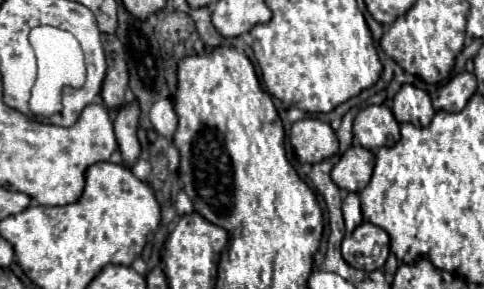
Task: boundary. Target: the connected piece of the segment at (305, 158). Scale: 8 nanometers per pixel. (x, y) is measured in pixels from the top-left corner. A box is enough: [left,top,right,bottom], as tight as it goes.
[291,118,339,164]

